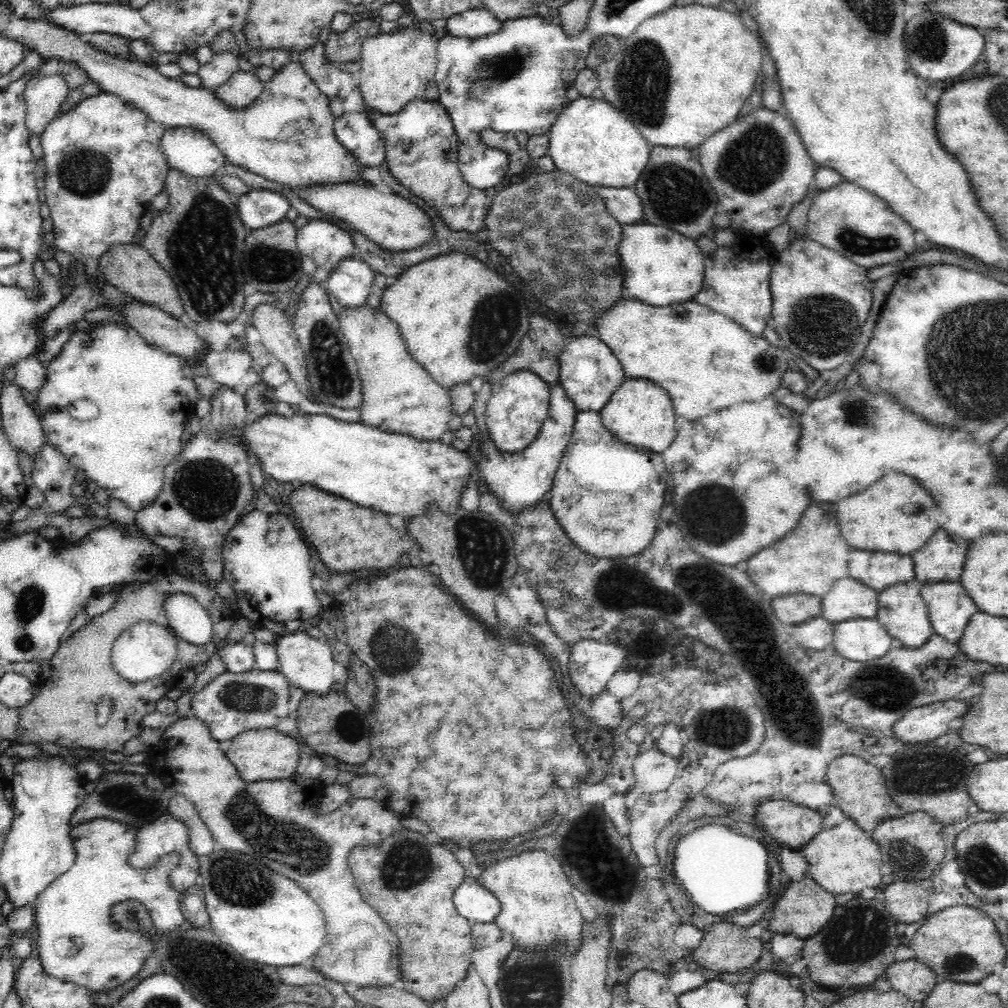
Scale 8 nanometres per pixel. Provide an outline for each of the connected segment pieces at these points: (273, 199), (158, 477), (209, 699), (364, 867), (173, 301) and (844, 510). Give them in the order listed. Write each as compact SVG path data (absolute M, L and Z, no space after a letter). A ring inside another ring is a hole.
M252 189L237 202L240 218L253 231L278 224L287 218L289 200L271 190Z
M92 322L93 326L82 330L77 328L69 336L68 342L61 348L58 356L49 360L45 366L46 380L43 385L38 388L37 398L34 402L28 404L32 407L32 412L38 415L41 427L43 428L48 445L54 447L58 453L62 453L64 457L72 462L74 468L82 471L86 475L86 479L94 481L98 484L98 488L102 488L112 499L116 499L126 505L133 511L140 511L147 508L150 502L156 499L156 496L163 488L164 470L172 460L176 459L182 452L182 435L184 434L184 424L193 416L195 416L195 406L198 402L198 391L196 391L195 374L191 369L191 364L186 359L180 358L172 353L162 352L160 349L154 348L151 344L144 340L140 333L130 328L126 323L120 322ZM75 400L90 401L98 406L98 416L94 420L74 420L68 414L68 406Z
M252 668L240 674L224 671L194 695L190 710L208 725L212 738L220 743L246 731L275 729L280 719L291 714L290 686L280 670Z
M404 830L388 836L378 846L370 848L352 848L348 862L352 864L352 874L356 880L363 899L384 916L386 924L400 938L400 968L402 980L400 987L426 1001L445 998L452 993L466 977L472 963L472 952L475 951L469 921L456 912L453 894L456 888L467 877L465 868L456 862L454 854L444 846L430 846L426 838L418 832Z
M123 244L110 247L110 250L99 258L99 270L105 276L111 289L119 290L133 300L138 300L144 304L156 305L178 319L184 326L196 329L197 323L184 310L176 283L144 246Z
M900 472L884 474L868 490L844 498L836 508L842 536L852 548L864 551L912 554L922 548L928 538L946 522L936 502L910 476Z

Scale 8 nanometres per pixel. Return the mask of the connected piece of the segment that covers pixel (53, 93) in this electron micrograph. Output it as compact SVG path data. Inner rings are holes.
M36 74L28 79L23 97L26 103L25 126L31 135L42 135L48 124L60 115L59 108L68 93L66 81L60 74Z

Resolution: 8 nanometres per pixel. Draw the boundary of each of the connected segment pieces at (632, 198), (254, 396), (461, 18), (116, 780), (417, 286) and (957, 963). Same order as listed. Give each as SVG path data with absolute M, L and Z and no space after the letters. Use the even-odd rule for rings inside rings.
M599 187L599 195L603 197L608 212L625 227L645 222L642 199L635 191L635 187L604 188Z
M256 380L253 384L247 385L242 399L250 419L278 415L278 397L274 394L274 388L270 388L263 380Z
M479 7L462 12L448 20L447 32L455 37L475 39L500 32L504 26L492 12Z
M114 770L110 772L100 773L100 778L96 783L96 790L92 794L87 794L87 797L80 803L80 806L74 811L71 818L71 826L75 827L86 821L94 819L110 819L116 822L122 822L122 824L128 824L132 828L142 828L146 824L152 824L152 822L146 822L146 820L156 820L160 814L166 814L166 806L162 806L160 803L160 797L156 794L156 789L147 787L144 781L144 776L138 773L125 772L121 770Z
M452 252L433 258L432 260L420 262L419 264L407 268L404 272L401 271L401 274L384 288L379 298L378 308L390 319L392 324L396 325L396 328L400 331L400 335L402 335L402 339L404 339L404 343L406 343L406 351L412 355L412 358L420 367L430 373L430 377L434 379L434 382L450 390L457 384L468 383L474 376L485 378L492 370L498 368L509 356L512 356L512 353L518 348L520 338L528 332L531 313L528 312L528 308L524 308L522 296L514 296L514 294L518 294L516 288L506 282L502 276L498 276L496 272L492 272L492 270L488 269L485 264L478 262L474 257L467 256L464 253Z
M967 906L945 908L936 914L926 917L925 923L912 937L910 948L916 953L916 959L928 965L937 974L937 983L946 980L958 980L960 983L980 983L988 976L996 964L1004 963L1006 948L1001 942L1001 936L994 921L984 912Z

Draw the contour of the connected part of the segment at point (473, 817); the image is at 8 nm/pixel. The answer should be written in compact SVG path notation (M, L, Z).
M406 568L392 572L388 576L380 576L376 580L356 580L350 584L350 600L346 600L340 606L340 612L344 616L344 640L347 645L356 650L360 660L370 668L370 672L376 678L375 703L373 714L368 714L371 723L371 747L382 748L386 758L392 762L392 772L382 778L384 786L390 790L390 798L386 806L396 814L396 818L420 818L430 824L430 828L446 840L460 842L460 838L468 838L470 842L478 840L490 840L490 838L512 838L518 834L524 834L528 830L534 830L536 826L542 826L548 818L554 816L554 800L552 800L552 786L556 780L556 772L570 774L575 782L588 777L588 765L586 755L580 750L580 746L572 738L574 728L570 720L570 712L566 708L566 702L554 682L554 672L548 664L548 660L530 644L518 644L514 640L514 650L502 642L502 638L496 638L488 634L488 630L466 616L462 608L454 602L452 596L444 594L436 584L430 580L430 574L422 572L420 568Z

